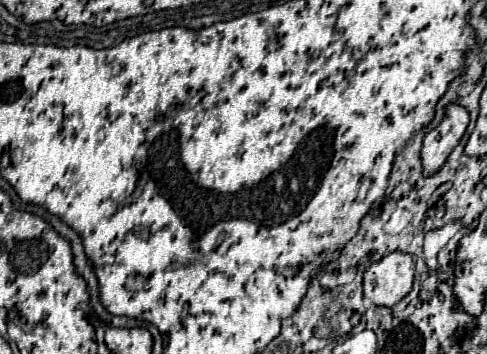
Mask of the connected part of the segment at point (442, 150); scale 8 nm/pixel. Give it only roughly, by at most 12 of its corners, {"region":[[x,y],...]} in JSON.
{"region":[[448,104],[442,122],[422,140],[426,176],[460,142],[468,112]]}

